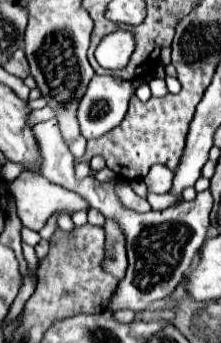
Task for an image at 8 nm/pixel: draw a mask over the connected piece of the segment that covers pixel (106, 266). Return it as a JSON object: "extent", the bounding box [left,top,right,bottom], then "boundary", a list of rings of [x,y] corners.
{"extent":[102,219,128,279],"boundary":[[[106,219],[104,231],[106,231],[106,243],[104,243],[106,249],[104,249],[102,269],[112,273],[116,279],[122,279],[124,273],[126,273],[126,267],[128,267],[124,233],[114,219]]]}

